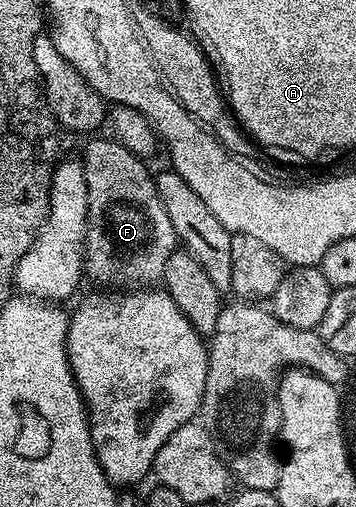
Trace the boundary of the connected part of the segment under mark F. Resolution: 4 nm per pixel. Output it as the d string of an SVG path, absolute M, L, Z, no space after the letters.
M94 135L89 138L86 150L80 154L82 174L88 187L88 220L84 242L84 273L98 285L110 287L154 287L165 278L170 267L170 258L179 248L180 242L160 203L156 191L155 174L146 170L147 162L134 154L117 139Z

